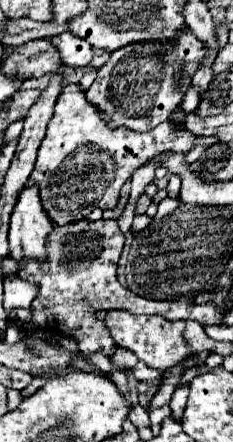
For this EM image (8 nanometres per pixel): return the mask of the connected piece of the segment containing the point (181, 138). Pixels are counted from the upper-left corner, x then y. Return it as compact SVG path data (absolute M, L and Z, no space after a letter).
M65 85L57 99L55 115L47 125L47 135L39 147L37 165L29 181L39 187L39 197L49 219L63 227L89 217L97 207L113 209L119 201L123 183L137 167L169 149L189 153L193 141L195 135L171 121L163 121L147 133L129 131L125 127L111 131L97 107L87 103L79 85Z

